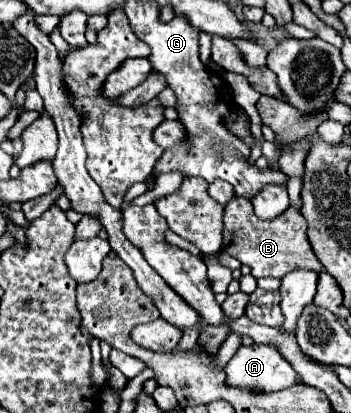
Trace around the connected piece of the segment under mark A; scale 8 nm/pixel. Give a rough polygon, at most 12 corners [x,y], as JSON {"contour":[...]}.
{"contour":[[240,347],[226,365],[228,387],[270,393],[296,371],[276,347]]}

